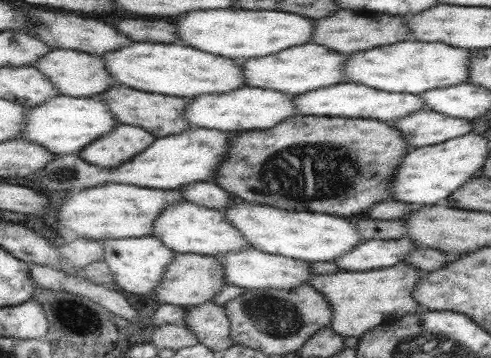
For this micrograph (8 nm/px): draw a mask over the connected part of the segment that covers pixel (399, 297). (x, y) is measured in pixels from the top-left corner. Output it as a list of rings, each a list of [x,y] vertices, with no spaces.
[[[400,262],[394,267],[366,272],[336,271],[331,274],[310,275],[307,284],[317,289],[333,309],[333,322],[330,322],[329,328],[342,337],[354,336],[360,339],[366,331],[372,331],[384,322],[421,310],[412,298],[412,286],[416,286],[418,279],[422,278],[422,273],[418,274],[416,270],[405,262]]]

